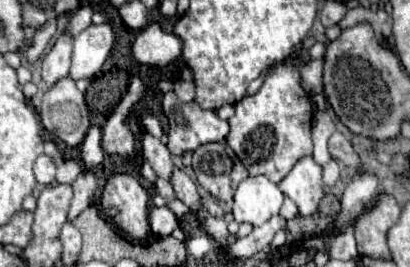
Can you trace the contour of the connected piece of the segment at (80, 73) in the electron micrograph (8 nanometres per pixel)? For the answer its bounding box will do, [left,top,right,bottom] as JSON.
[71,23,115,79]

